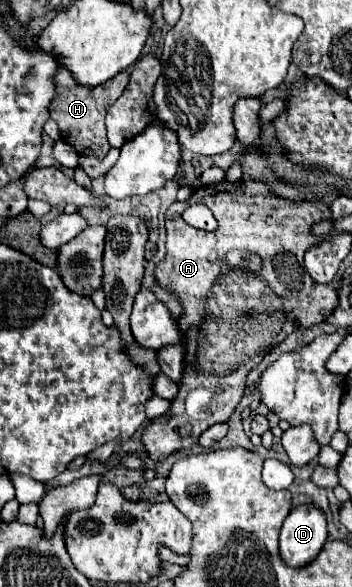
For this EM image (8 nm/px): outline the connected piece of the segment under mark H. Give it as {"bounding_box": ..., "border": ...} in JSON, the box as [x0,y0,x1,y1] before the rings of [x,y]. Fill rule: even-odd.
{"bounding_box":[50,70,128,160],"border":[[[60,70],[60,74],[56,76],[58,90],[56,90],[56,98],[52,100],[52,106],[50,106],[50,116],[52,116],[52,120],[58,122],[62,138],[68,144],[72,144],[80,156],[94,156],[94,158],[102,160],[108,154],[110,144],[106,140],[106,126],[104,126],[106,108],[120,98],[126,84],[128,84],[128,72],[120,72],[118,76],[104,82],[100,86],[100,88],[104,88],[104,92],[94,92],[94,88],[90,88],[90,86],[76,84],[72,72],[68,72],[68,70]]]}

